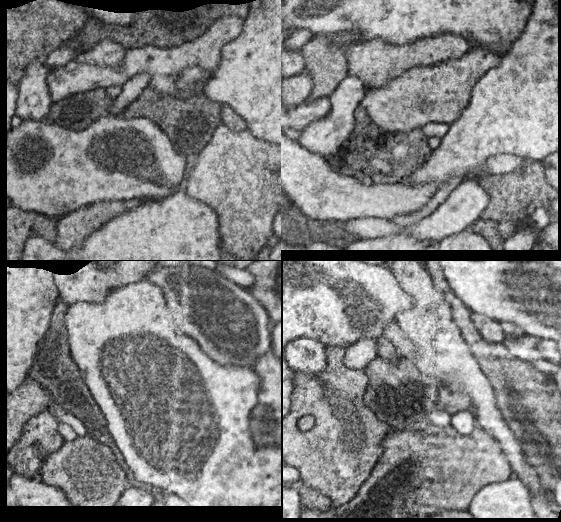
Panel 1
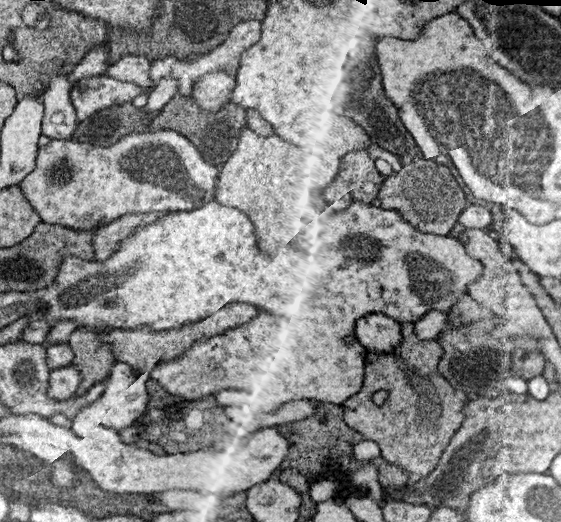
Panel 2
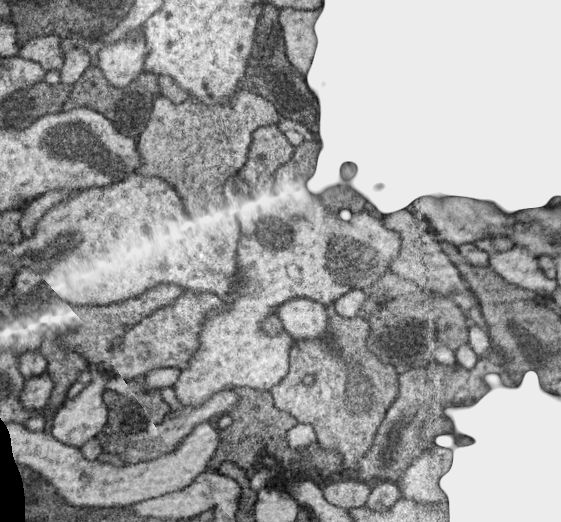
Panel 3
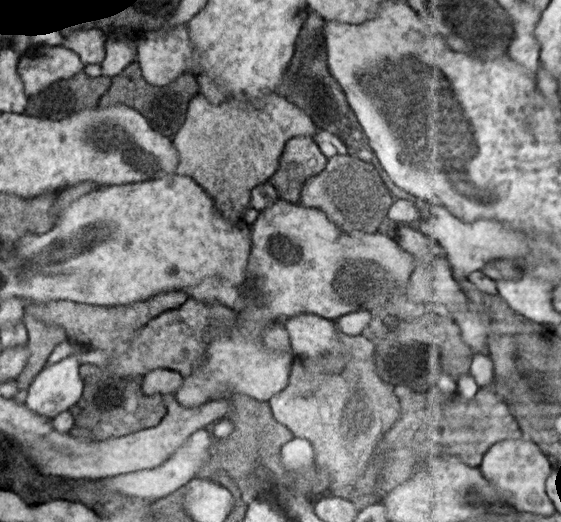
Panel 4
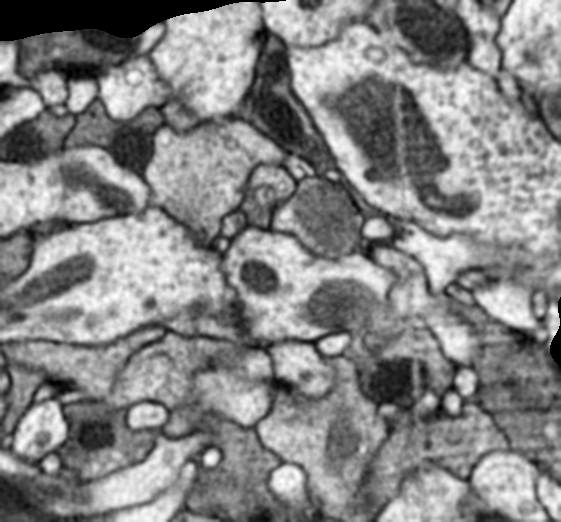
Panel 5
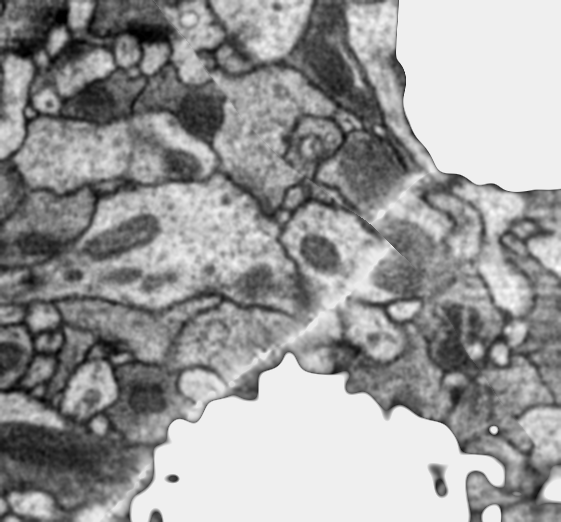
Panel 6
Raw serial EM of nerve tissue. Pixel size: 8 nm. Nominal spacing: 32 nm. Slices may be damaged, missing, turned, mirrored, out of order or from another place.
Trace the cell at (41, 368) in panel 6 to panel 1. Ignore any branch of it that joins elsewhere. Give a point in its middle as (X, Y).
(294, 92)

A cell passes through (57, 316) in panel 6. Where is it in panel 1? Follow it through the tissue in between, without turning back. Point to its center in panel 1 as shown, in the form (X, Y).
(297, 40)

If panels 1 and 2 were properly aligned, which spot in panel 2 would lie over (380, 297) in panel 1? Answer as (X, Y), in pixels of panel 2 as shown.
(448, 266)

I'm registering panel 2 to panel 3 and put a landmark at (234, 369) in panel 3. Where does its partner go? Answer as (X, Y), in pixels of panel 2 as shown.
(306, 380)

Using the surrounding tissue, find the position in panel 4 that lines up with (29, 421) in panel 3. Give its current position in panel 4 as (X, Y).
(4, 387)

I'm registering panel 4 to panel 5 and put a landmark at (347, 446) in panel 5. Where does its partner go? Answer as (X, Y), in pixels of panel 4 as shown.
(360, 427)

